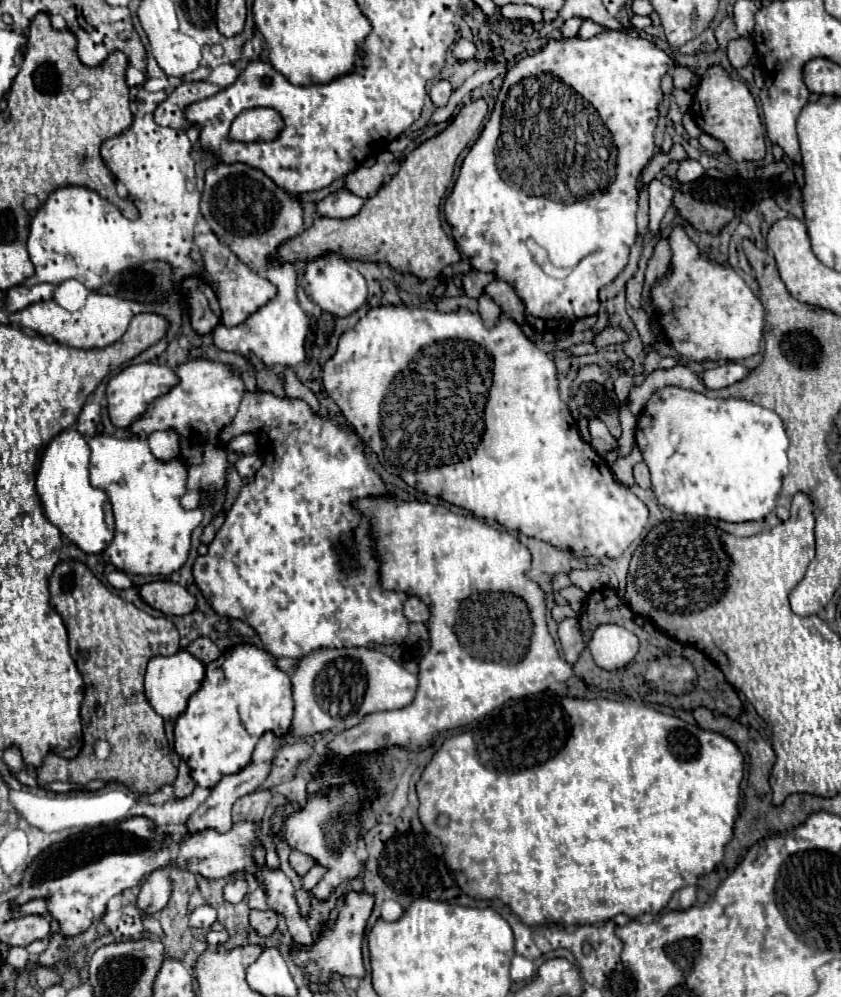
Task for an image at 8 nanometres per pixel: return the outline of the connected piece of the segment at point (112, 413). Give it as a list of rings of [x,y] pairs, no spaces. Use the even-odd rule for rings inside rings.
[[[142,362],[126,366],[120,374],[116,374],[106,386],[106,400],[108,400],[108,416],[110,422],[118,428],[128,428],[136,416],[142,416],[146,406],[156,398],[166,394],[178,382],[172,368],[162,366],[158,362]]]

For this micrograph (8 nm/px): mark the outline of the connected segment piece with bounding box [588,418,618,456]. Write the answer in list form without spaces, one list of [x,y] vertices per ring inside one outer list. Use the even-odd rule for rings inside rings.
[[[588,418],[588,428],[590,428],[590,436],[592,436],[592,448],[602,456],[608,450],[616,448],[616,440],[610,436],[606,424],[598,418]]]

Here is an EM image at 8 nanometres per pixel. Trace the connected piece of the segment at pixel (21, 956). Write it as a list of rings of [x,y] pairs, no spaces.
[[[10,948],[10,954],[8,954],[6,962],[18,972],[26,970],[26,966],[28,966],[28,952],[26,952],[26,948]]]

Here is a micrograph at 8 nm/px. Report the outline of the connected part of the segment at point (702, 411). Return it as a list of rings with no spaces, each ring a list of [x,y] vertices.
[[[664,386],[644,406],[634,436],[650,468],[656,500],[672,512],[724,522],[748,522],[764,520],[774,510],[782,478],[788,472],[788,436],[776,412],[744,398],[716,400],[678,386]]]

